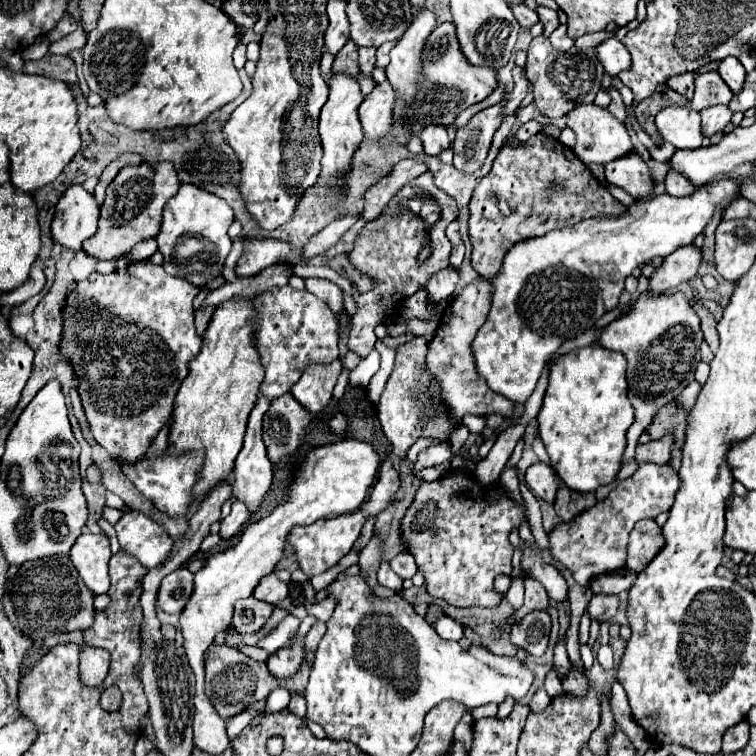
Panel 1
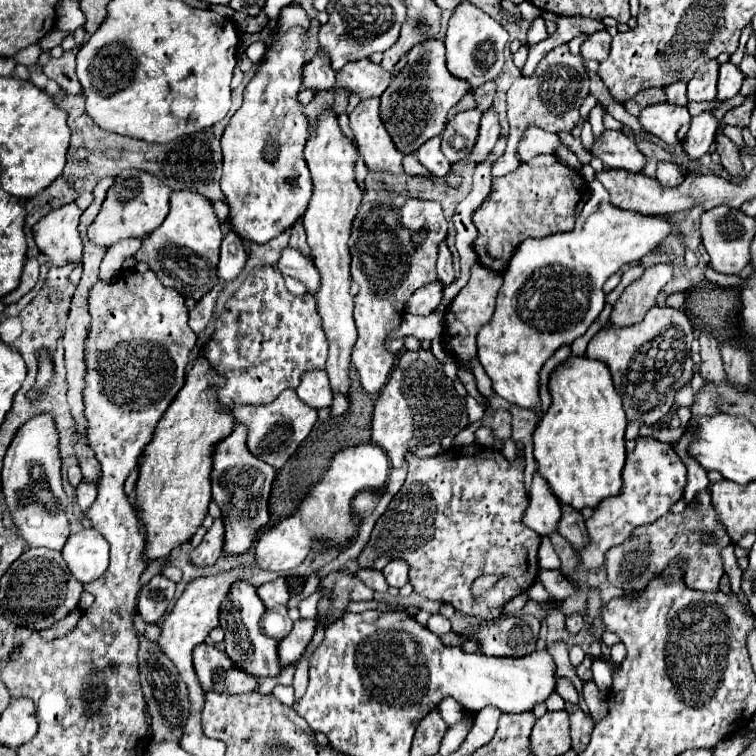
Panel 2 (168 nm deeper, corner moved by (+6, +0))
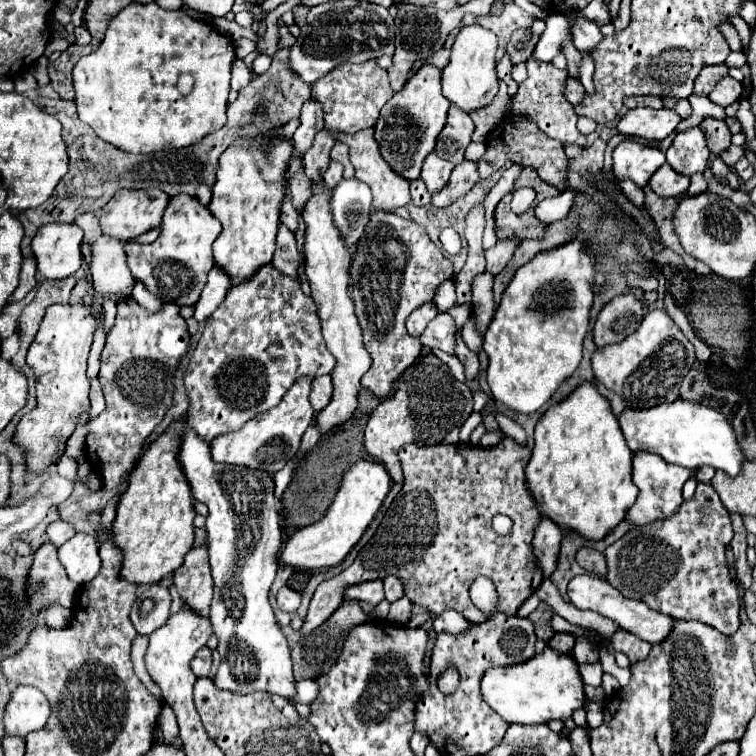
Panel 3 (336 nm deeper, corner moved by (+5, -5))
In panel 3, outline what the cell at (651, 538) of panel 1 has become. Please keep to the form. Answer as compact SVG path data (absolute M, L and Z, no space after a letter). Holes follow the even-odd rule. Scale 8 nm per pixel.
M698 483L692 499L668 517L632 527L622 539L606 547L608 581L624 597L644 601L654 611L684 621L700 621L724 635L740 627L740 587L726 565L726 539L732 539L726 507L710 483Z

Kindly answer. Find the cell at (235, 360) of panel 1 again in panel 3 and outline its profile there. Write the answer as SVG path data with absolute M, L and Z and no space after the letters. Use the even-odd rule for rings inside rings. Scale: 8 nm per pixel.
M184 421L172 423L170 431L150 445L130 473L128 487L118 499L112 531L114 545L122 553L120 577L136 585L154 585L174 573L194 543L194 499L178 467L178 431L184 425Z

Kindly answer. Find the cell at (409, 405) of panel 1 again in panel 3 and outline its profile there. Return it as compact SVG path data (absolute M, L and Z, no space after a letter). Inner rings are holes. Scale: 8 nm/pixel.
M428 353L418 363L414 363L414 367L408 367L402 373L402 377L398 379L398 385L394 389L394 395L390 399L384 399L372 411L372 415L366 423L366 429L364 429L364 449L366 449L366 453L372 461L378 461L386 467L386 471L392 477L394 483L402 483L402 467L400 467L398 455L396 455L398 447L402 447L406 443L426 443L426 445L458 443L460 427L468 419L468 415L472 413L472 403L474 403L474 399L472 399L472 393L470 393L468 385L460 383L460 387L458 387L458 381L452 377L448 367L434 353Z

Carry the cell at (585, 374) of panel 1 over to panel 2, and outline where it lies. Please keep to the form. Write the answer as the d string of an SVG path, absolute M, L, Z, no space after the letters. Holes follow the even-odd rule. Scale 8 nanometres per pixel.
M571 354L563 364L559 364L549 376L549 394L551 406L533 432L535 444L535 460L537 470L543 478L547 478L553 494L559 502L569 504L577 510L591 506L595 508L603 498L615 496L621 490L621 470L625 464L625 428L627 416L623 410L621 396L615 392L613 378L609 368L601 360L593 360L587 356Z

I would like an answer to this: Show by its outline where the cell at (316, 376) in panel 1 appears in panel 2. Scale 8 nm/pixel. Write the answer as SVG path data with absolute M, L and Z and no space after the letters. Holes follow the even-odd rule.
M311 370L305 376L301 376L301 384L297 386L297 396L313 408L325 408L331 404L331 384L325 370Z

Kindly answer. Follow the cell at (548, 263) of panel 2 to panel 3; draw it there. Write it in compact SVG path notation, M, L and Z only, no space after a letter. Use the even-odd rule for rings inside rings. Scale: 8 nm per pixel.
M580 241L542 251L516 271L484 335L484 351L490 359L490 365L486 369L488 385L496 401L502 401L508 409L514 409L518 413L534 413L576 371L582 359L582 339L588 331L588 317L594 299L594 275L594 259Z

